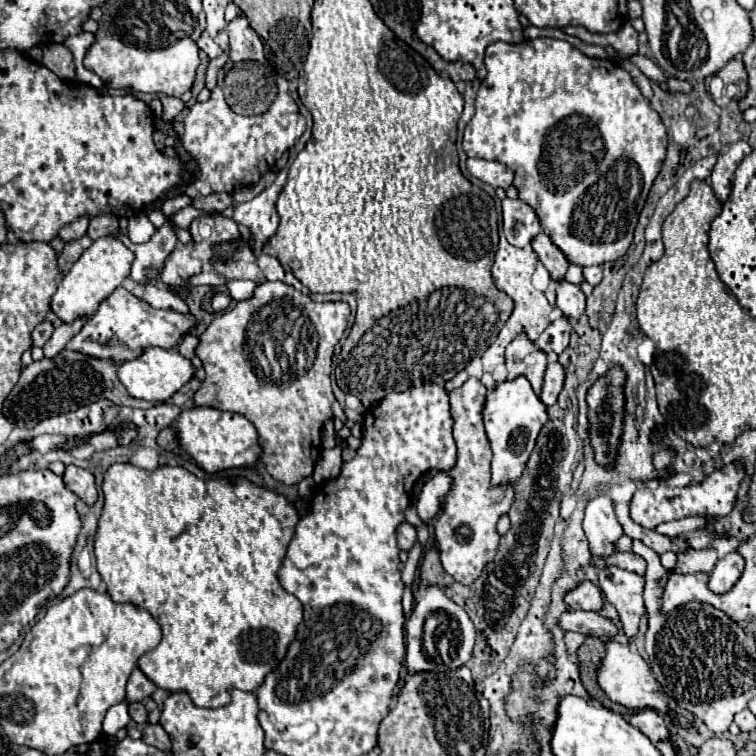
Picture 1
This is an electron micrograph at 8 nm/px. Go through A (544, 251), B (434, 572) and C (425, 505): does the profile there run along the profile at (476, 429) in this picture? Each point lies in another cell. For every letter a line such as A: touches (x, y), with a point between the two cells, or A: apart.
A: apart
B: touches (441, 564)
C: touches (447, 490)

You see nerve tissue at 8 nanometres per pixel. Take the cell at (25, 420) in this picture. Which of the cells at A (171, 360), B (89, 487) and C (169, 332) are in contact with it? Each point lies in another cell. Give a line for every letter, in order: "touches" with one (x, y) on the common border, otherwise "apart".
A: touches (126, 389)
B: apart
C: touches (92, 356)

